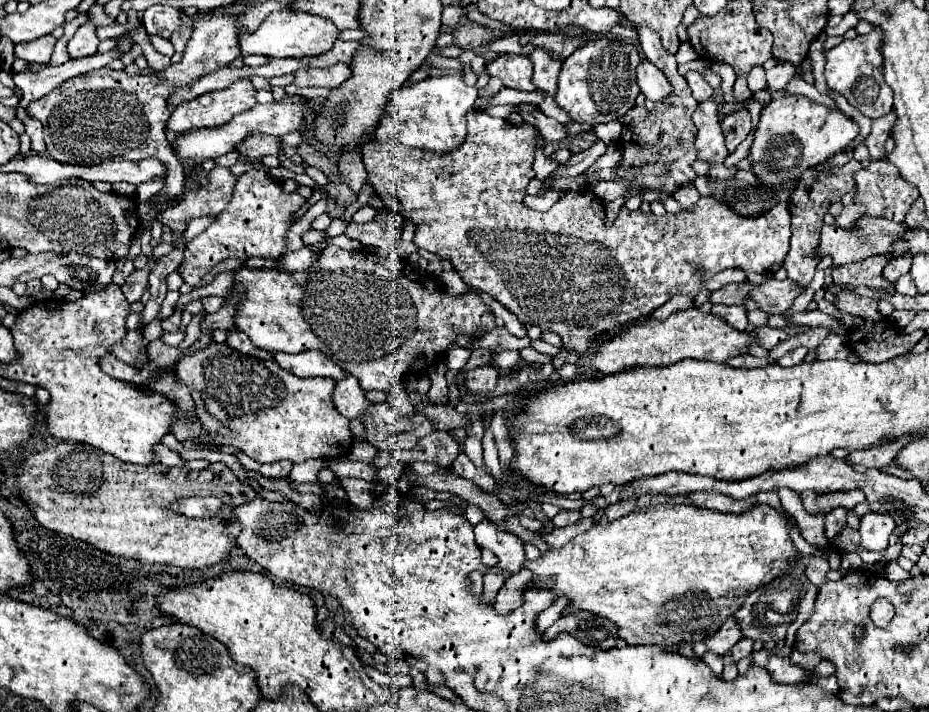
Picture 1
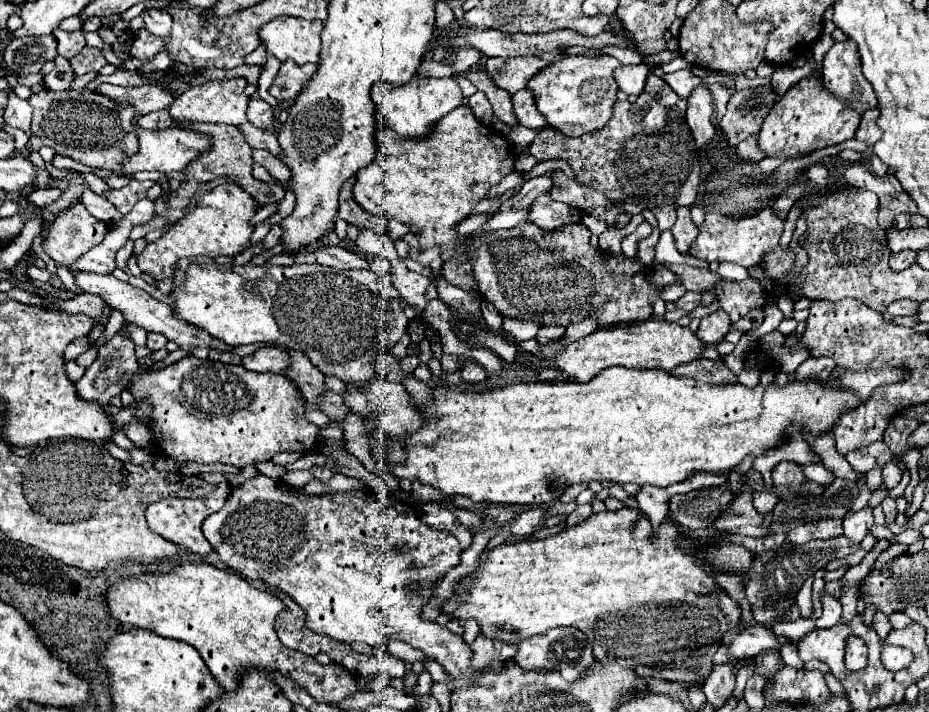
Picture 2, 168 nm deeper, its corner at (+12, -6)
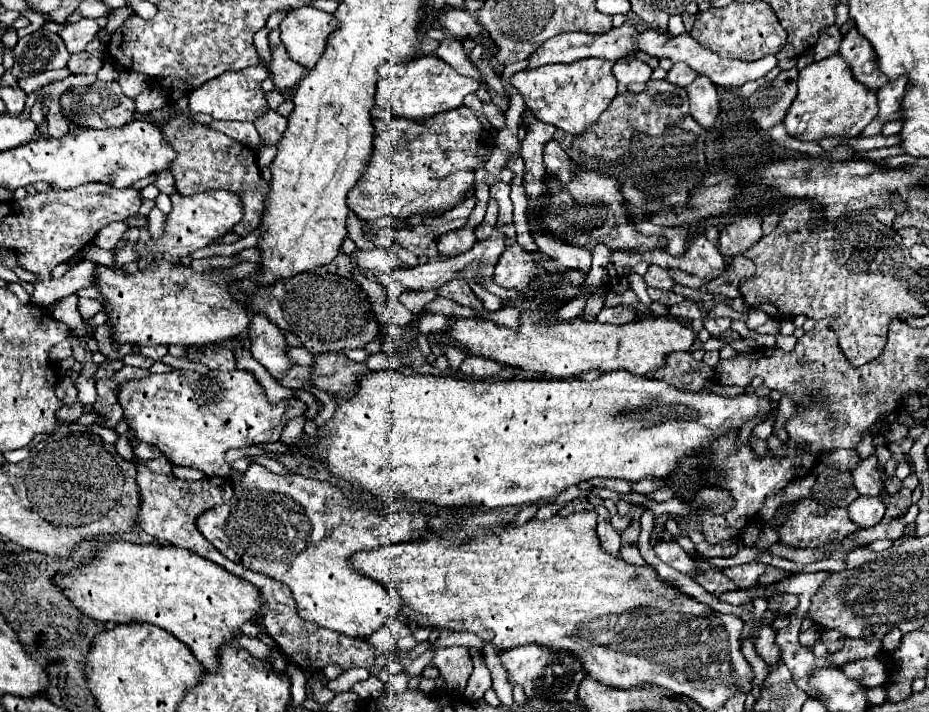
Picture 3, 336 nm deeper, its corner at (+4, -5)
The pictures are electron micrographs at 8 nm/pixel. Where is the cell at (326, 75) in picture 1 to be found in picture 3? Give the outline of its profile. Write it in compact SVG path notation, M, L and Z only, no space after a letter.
M283 43L271 45L271 61L267 65L271 73L271 81L279 91L293 89L305 75L305 67L297 65L295 61L289 59Z

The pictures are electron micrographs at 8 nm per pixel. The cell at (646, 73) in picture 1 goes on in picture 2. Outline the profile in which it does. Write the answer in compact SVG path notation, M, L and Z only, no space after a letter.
M637 64L637 66L619 66L615 70L615 80L619 84L619 88L623 92L627 92L629 96L639 96L641 90L645 88L647 76L649 76L649 68L645 64Z

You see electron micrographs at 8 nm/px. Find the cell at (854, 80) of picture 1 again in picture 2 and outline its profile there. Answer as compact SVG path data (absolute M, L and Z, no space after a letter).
M853 40L833 44L823 58L821 80L829 94L843 100L859 114L877 106L877 96L861 72L857 42Z

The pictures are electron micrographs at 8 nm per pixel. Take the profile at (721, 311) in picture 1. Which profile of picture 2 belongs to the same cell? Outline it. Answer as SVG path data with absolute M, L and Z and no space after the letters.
M717 310L705 318L701 318L697 336L707 342L707 344L719 344L725 340L725 334L731 328L731 320L729 314L725 310Z

